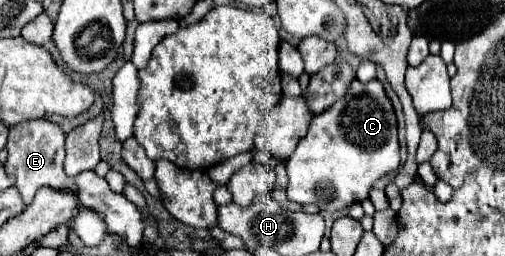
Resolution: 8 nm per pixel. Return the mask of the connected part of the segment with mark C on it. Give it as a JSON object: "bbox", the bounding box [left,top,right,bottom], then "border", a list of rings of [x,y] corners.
{"bbox":[286,79,398,211],"border":[[[354,79],[342,101],[314,117],[314,125],[310,125],[306,137],[300,139],[294,153],[286,159],[286,193],[290,201],[314,203],[320,211],[344,211],[368,199],[372,185],[386,173],[396,171],[398,165],[396,117],[382,83],[378,79],[368,83]]]}

